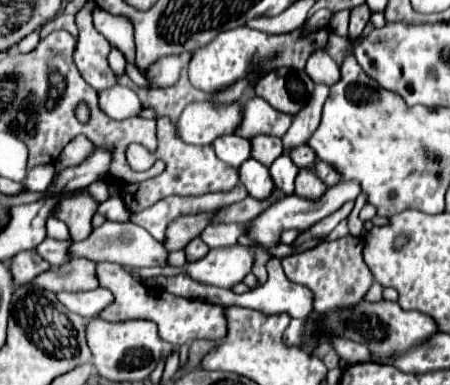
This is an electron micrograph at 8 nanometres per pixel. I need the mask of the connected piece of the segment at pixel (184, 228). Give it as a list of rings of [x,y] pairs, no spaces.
[[[221,207],[211,209],[211,211],[203,211],[197,215],[185,215],[185,217],[171,221],[171,225],[167,227],[167,233],[165,233],[163,247],[167,251],[183,249],[189,241],[199,237],[207,225],[213,223],[213,215],[217,215],[217,211],[221,211]]]

